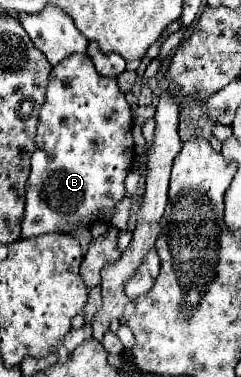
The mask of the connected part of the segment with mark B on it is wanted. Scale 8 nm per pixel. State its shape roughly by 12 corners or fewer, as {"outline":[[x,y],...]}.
{"outline":[[88,55],[52,67],[22,237],[126,197],[130,105]]}

